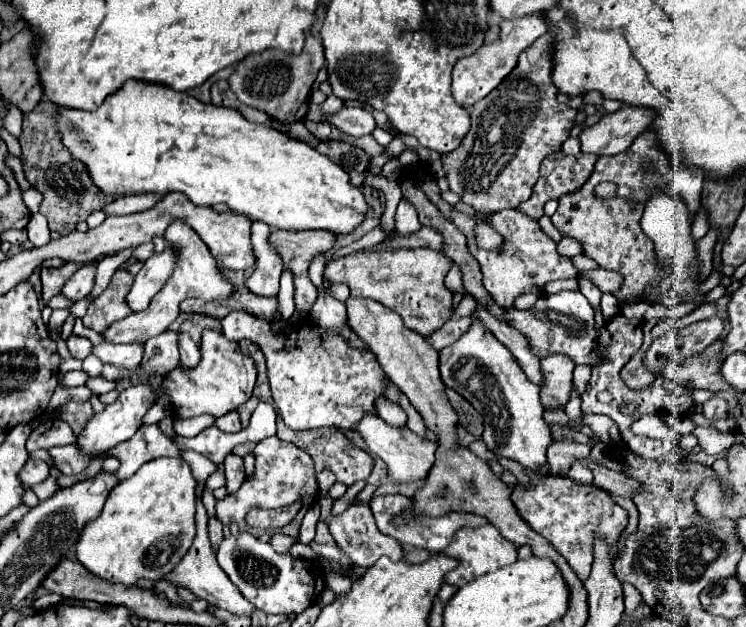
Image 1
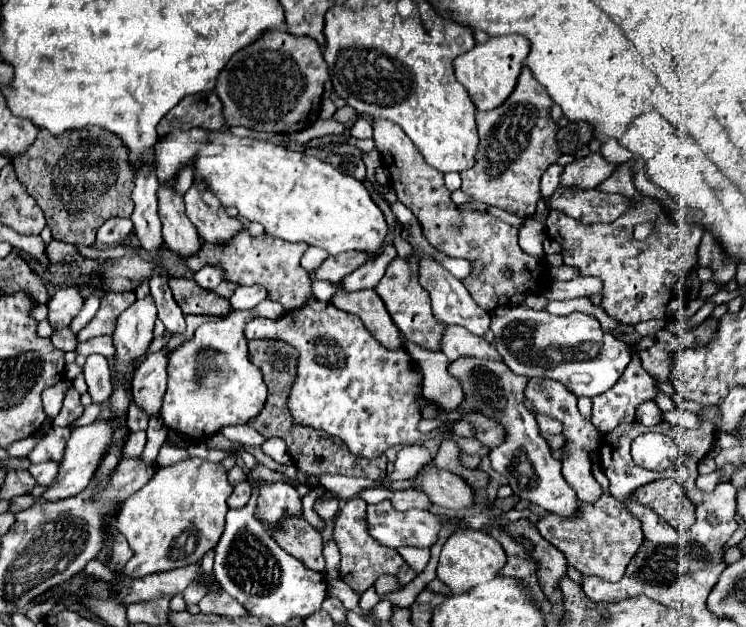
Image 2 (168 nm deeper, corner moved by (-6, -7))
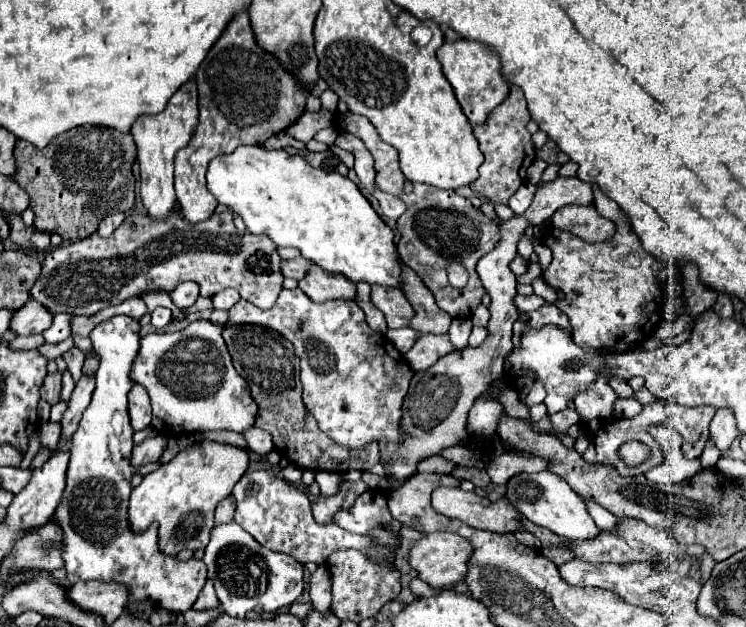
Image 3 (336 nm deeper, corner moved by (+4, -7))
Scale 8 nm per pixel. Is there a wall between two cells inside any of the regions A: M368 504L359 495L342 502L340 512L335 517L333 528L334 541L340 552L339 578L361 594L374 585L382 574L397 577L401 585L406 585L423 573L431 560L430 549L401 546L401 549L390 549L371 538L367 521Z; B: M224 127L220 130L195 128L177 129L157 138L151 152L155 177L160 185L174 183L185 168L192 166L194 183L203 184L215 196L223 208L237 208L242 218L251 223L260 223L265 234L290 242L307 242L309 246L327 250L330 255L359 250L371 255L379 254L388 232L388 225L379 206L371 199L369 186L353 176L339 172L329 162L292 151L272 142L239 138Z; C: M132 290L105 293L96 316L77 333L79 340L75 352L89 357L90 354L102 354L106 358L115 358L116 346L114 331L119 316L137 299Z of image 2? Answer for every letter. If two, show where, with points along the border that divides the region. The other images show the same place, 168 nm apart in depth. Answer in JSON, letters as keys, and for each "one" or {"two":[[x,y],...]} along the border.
{"A":{"two":[[397,549],[397,553],[416,574]]},"B":"one","C":{"two":[[112,335],[92,336],[79,341]]}}

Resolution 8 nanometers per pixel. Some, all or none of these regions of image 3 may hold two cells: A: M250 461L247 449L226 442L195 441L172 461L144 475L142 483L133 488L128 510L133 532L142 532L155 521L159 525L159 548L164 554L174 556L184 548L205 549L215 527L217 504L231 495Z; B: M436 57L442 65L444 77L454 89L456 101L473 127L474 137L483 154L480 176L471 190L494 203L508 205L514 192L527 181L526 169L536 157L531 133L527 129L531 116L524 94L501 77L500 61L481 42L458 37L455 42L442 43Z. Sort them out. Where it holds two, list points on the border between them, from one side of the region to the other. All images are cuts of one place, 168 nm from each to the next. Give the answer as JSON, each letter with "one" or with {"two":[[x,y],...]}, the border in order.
{"A":"one","B":{"two":[[510,84],[508,94],[488,115],[487,120],[483,124],[473,127]]}}

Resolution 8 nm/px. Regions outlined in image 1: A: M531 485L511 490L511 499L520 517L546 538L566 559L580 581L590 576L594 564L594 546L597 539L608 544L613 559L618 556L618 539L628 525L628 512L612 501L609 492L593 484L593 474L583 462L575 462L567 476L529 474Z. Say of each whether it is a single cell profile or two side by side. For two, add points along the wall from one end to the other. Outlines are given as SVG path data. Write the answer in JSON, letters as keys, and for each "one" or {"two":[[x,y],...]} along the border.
{"A":{"two":[[566,476],[575,482],[592,484]]}}

